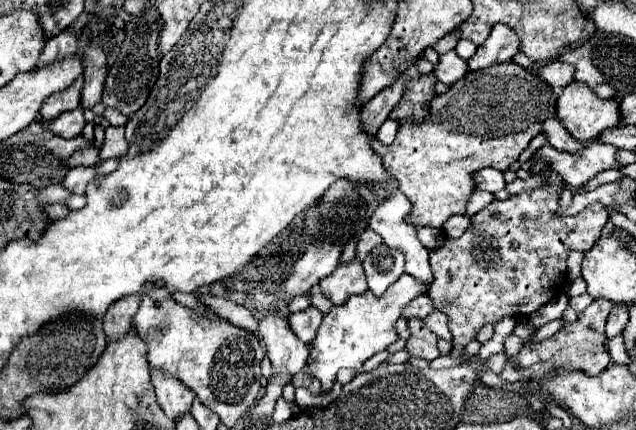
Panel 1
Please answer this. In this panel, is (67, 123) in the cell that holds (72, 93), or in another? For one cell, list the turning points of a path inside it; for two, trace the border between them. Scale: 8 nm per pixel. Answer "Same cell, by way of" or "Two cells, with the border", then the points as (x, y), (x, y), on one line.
Two cells, with the border (45, 121), (53, 122), (56, 118), (60, 117), (60, 114), (80, 108)

